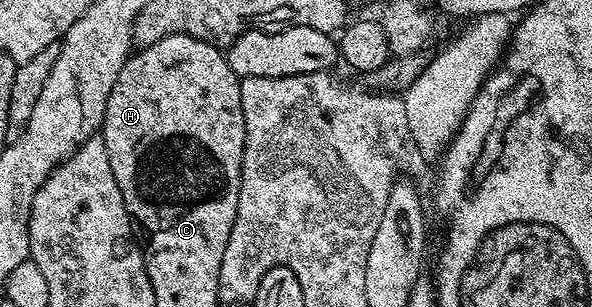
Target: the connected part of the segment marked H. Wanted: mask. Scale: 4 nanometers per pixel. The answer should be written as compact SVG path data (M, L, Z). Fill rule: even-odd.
M190 35L163 37L163 41L155 41L155 45L142 47L136 53L130 54L119 73L117 84L107 97L105 121L99 128L100 138L105 140L107 157L111 161L111 173L115 173L119 189L125 192L125 207L130 216L134 211L141 211L141 195L149 195L149 199L153 199L153 195L161 195L161 199L217 199L217 223L229 223L229 219L236 219L245 131L243 105L240 104L240 85L241 79L226 61L222 48L214 47L207 41L199 41ZM181 167L197 167L197 171L205 175L205 183L197 183L197 187L201 187L201 195L193 195L193 179L181 179Z

